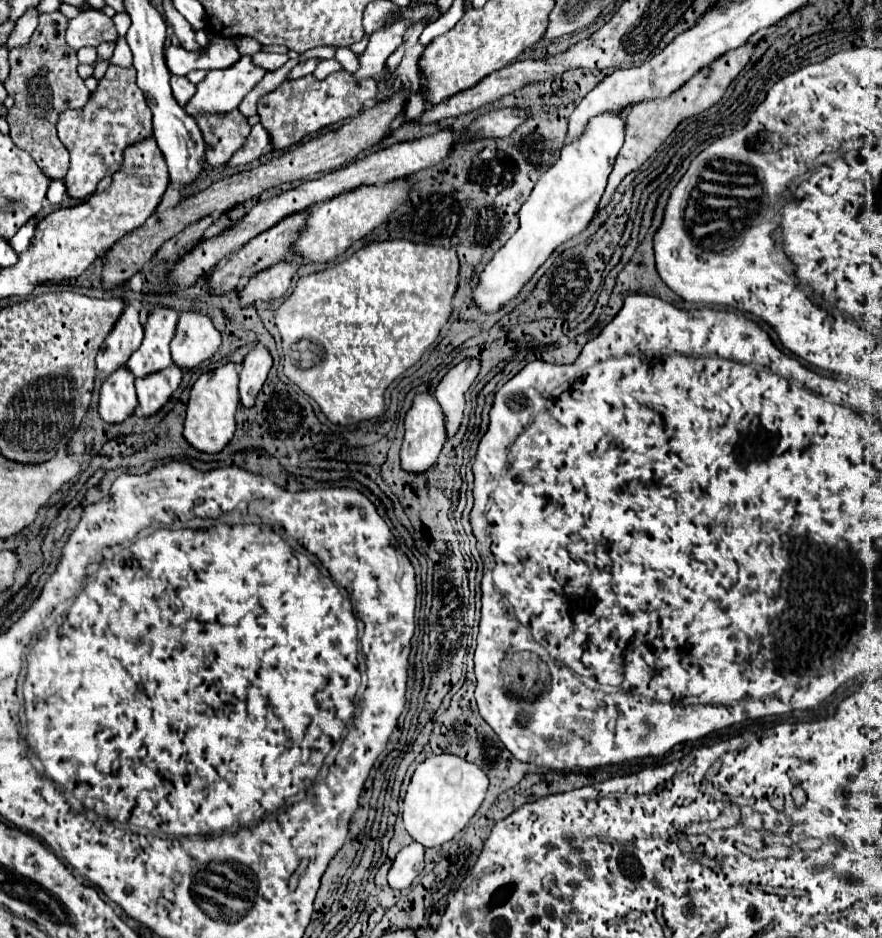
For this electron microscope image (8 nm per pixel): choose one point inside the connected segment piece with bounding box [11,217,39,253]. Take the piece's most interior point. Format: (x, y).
(21, 241)

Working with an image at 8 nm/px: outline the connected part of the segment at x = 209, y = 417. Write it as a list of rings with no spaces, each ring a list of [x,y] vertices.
[[[233,361],[223,363],[221,367],[201,373],[201,377],[193,383],[187,403],[187,419],[185,419],[185,439],[199,451],[217,453],[221,451],[233,437],[235,431],[235,409],[239,405],[239,371]]]

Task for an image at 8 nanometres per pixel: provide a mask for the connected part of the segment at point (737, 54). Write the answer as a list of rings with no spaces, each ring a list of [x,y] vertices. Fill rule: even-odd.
[[[747,41],[743,47],[737,47],[735,51],[727,51],[727,55],[721,55],[719,59],[715,59],[715,63],[703,67],[703,71],[697,71],[683,87],[679,87],[679,91],[675,91],[675,95],[669,95],[667,99],[649,99],[643,103],[635,103],[635,107],[631,107],[629,115],[627,115],[627,131],[625,131],[625,143],[617,155],[615,167],[609,175],[609,183],[605,189],[605,195],[599,203],[599,207],[605,207],[615,191],[615,187],[619,185],[619,181],[635,171],[637,167],[641,167],[641,163],[645,163],[655,149],[671,135],[671,131],[687,117],[693,117],[709,107],[713,107],[727,91],[727,87],[733,83],[733,79],[743,71],[743,67],[751,61],[753,53],[755,53],[757,43]]]

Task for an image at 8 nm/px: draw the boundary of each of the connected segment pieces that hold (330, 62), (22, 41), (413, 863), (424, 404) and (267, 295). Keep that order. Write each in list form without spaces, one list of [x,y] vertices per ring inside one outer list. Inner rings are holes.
[[[327,59],[327,61],[321,61],[321,65],[315,69],[313,77],[315,77],[317,81],[321,81],[323,77],[327,77],[327,75],[339,71],[339,69],[341,69],[341,65],[339,65],[335,59]]]
[[[31,7],[31,11],[27,11],[27,15],[23,15],[23,19],[19,19],[19,23],[15,23],[11,35],[7,35],[7,41],[1,45],[5,51],[17,49],[17,47],[27,47],[35,27],[39,21],[39,11],[37,7]]]
[[[411,843],[407,847],[403,847],[391,869],[389,869],[389,875],[387,875],[387,881],[393,889],[405,889],[413,883],[413,879],[423,871],[425,863],[423,863],[423,855],[425,855],[425,847],[421,843]]]
[[[419,393],[413,399],[413,407],[405,415],[405,439],[401,447],[401,467],[411,473],[423,473],[427,471],[439,457],[443,443],[445,443],[445,431],[443,429],[443,409],[439,407],[439,401],[433,399],[431,393]]]
[[[295,257],[291,261],[279,261],[275,263],[275,267],[269,267],[267,271],[253,275],[247,287],[241,289],[241,305],[279,299],[289,289],[291,279],[299,271],[299,267],[303,267],[303,263],[299,257]]]

